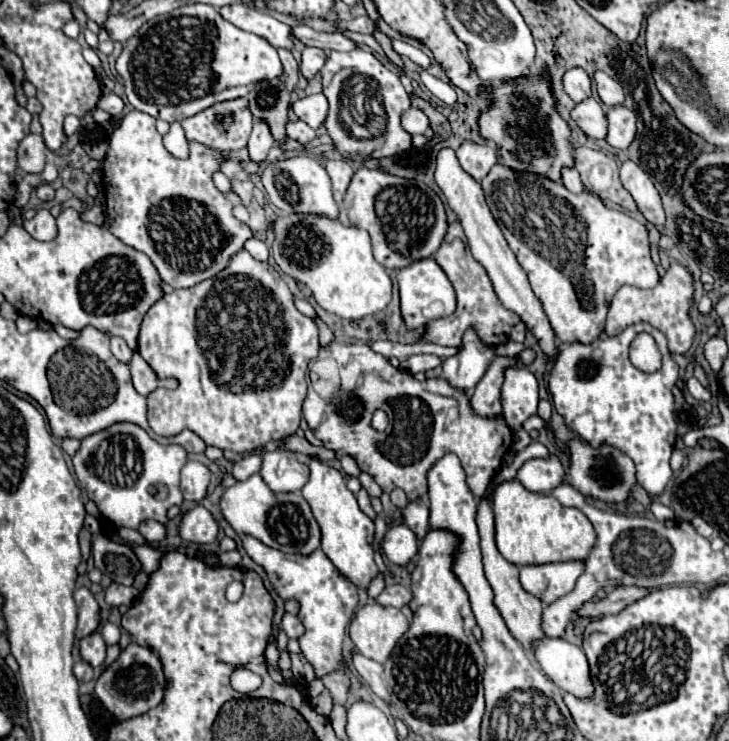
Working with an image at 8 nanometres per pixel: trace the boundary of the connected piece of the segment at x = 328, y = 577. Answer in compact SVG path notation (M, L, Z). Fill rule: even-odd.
M244 535L242 539L246 553L254 563L264 567L272 589L282 597L282 571L288 573L288 597L298 601L298 619L304 625L304 637L300 637L302 655L314 667L318 679L336 671L342 665L342 641L346 633L346 625L350 623L354 609L358 605L358 591L350 585L332 565L332 561L324 555L322 549L312 551L310 555L286 555L278 549L266 547L262 541Z

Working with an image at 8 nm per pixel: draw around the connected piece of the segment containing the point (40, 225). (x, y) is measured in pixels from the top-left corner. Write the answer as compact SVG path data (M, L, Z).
M40 209L32 219L24 219L22 227L38 241L52 241L56 237L56 219L48 209Z

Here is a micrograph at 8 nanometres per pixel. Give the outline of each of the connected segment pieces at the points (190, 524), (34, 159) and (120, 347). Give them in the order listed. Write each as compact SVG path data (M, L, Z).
M196 505L192 511L188 511L182 517L180 537L184 541L206 545L206 543L214 543L216 535L218 535L218 523L214 521L212 513L206 507Z
M26 135L18 147L18 167L26 173L40 173L46 163L46 145L42 135Z
M112 337L110 343L112 343L110 347L112 347L114 357L120 359L122 363L130 363L130 359L132 359L132 349L126 345L126 341L122 341L120 337Z

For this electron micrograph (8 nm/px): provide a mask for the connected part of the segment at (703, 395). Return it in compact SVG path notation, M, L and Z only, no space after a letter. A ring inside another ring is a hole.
M694 377L692 379L688 379L688 391L690 391L690 395L694 397L694 399L698 399L698 401L710 401L712 399L712 393L710 393L710 389L706 389L706 387L702 387Z

